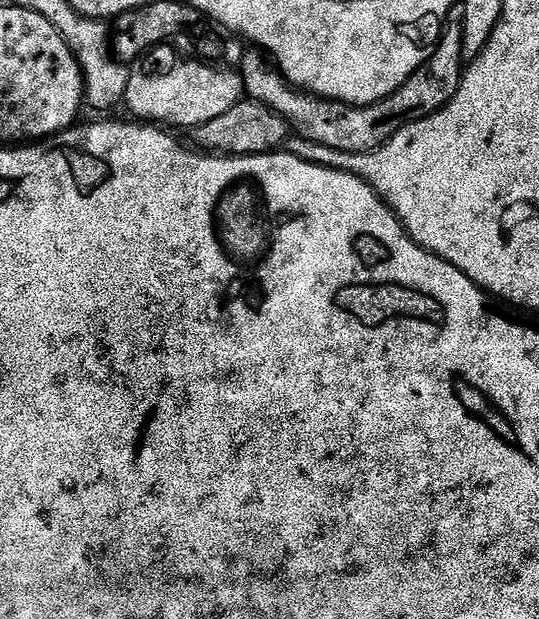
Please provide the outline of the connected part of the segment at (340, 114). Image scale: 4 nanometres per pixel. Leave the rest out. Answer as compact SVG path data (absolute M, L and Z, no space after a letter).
M447 22L430 60L416 69L416 73L412 73L412 77L408 77L408 81L404 81L404 85L400 85L396 93L372 105L353 107L350 103L322 99L309 91L299 91L258 49L246 52L240 68L242 85L245 94L253 102L263 103L276 112L297 138L316 141L316 145L328 145L328 149L340 149L340 153L372 153L380 150L396 133L400 133L400 129L436 113L444 105L448 105L452 97L456 97L464 70L462 34L464 35L464 28L461 22Z

